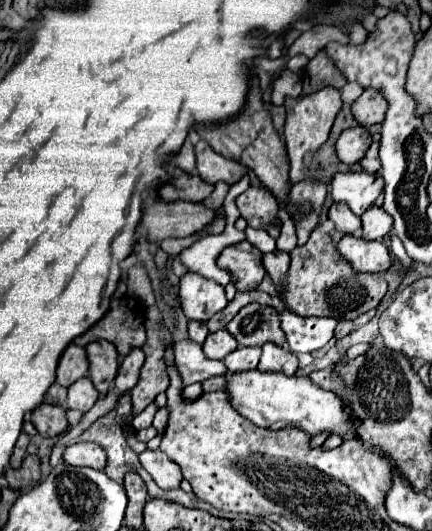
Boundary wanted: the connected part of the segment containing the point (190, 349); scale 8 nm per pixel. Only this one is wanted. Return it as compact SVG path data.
M193 340L173 342L171 348L173 348L173 366L179 372L183 386L203 382L213 376L223 376L227 372L223 362L207 358L201 350L201 344Z

